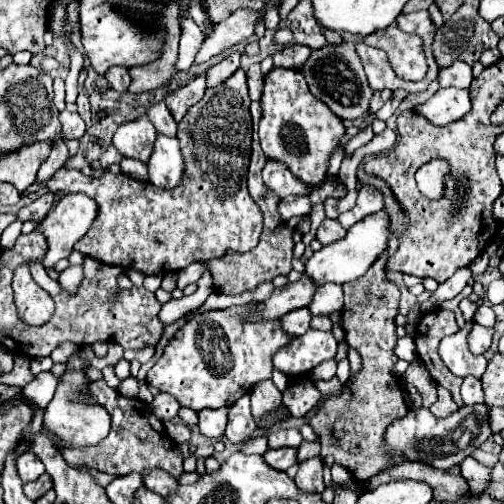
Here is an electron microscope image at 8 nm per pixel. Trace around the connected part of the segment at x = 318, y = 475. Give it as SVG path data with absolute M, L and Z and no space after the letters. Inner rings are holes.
M321 457L307 459L307 461L299 463L299 471L297 471L297 477L295 477L295 485L303 493L323 493L325 491Z

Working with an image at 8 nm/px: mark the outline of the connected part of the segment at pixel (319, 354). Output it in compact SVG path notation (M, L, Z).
M309 329L303 337L291 339L289 345L273 355L273 367L289 377L289 381L307 375L321 361L333 359L337 353L337 341L333 333Z

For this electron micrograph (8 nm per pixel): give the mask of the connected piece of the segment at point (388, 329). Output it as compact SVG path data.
M387 249L375 259L369 271L343 285L345 307L341 311L341 325L345 331L345 341L351 349L355 349L363 359L363 369L355 375L353 381L345 383L343 393L327 399L323 407L315 413L309 425L317 431L321 439L321 455L333 455L337 463L347 467L357 481L367 481L379 471L389 469L387 461L383 461L383 429L395 417L403 417L409 411L403 391L399 389L399 377L391 375L391 367L397 363L393 347L397 343L393 317L397 315L399 289L387 279L385 263Z

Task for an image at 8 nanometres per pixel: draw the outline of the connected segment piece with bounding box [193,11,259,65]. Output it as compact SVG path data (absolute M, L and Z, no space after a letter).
M239 11L235 15L231 15L229 19L217 23L213 27L213 33L203 41L201 49L195 55L195 65L197 63L205 63L211 57L223 53L225 49L249 39L253 35L255 29L255 21L259 19L259 13L251 13L251 11Z

